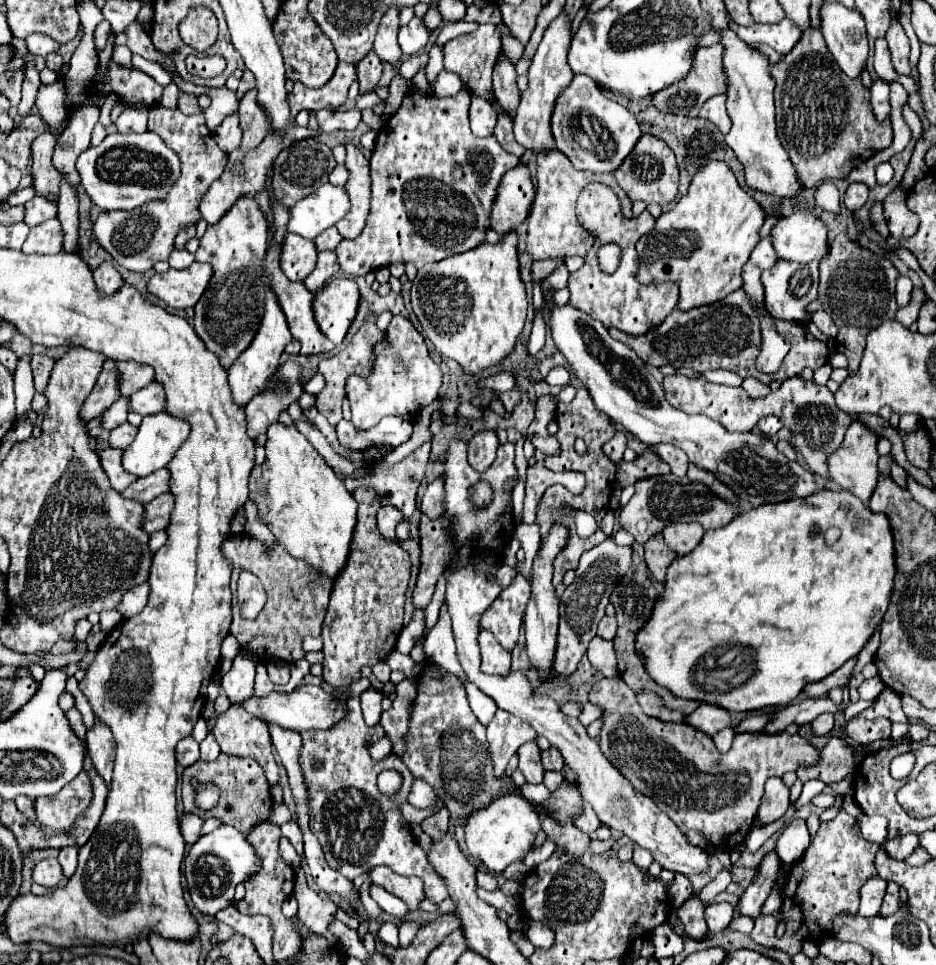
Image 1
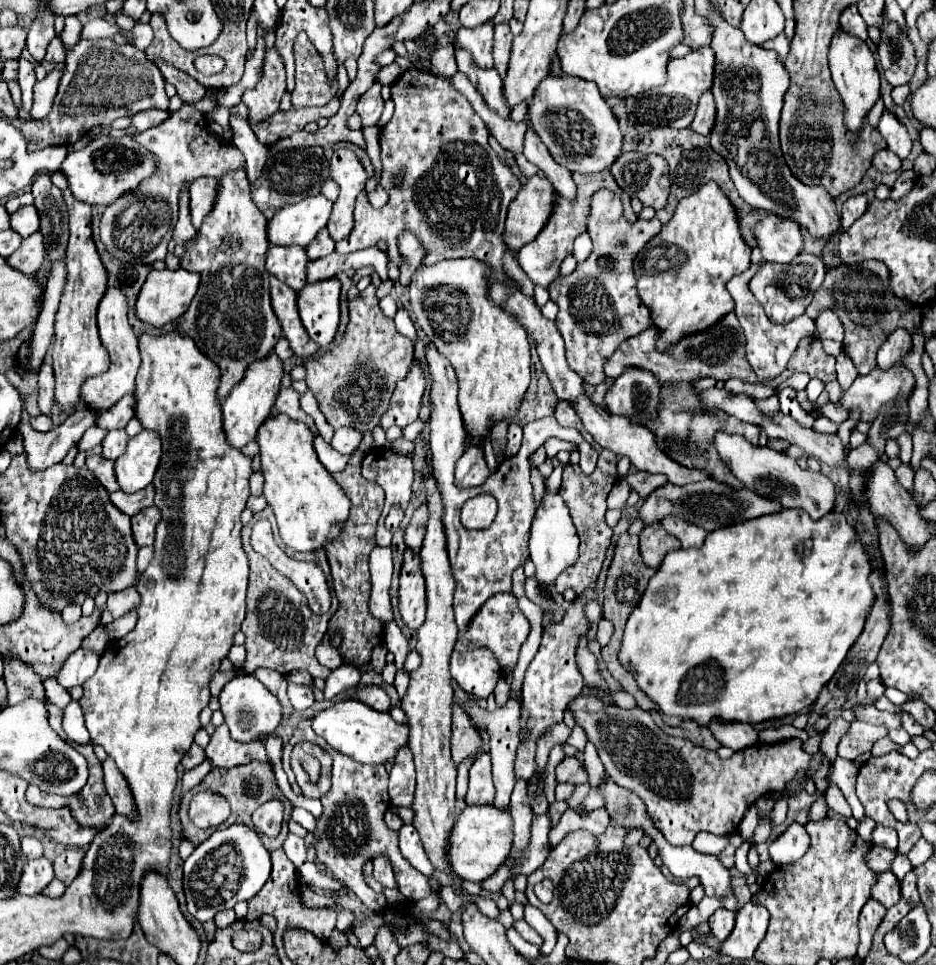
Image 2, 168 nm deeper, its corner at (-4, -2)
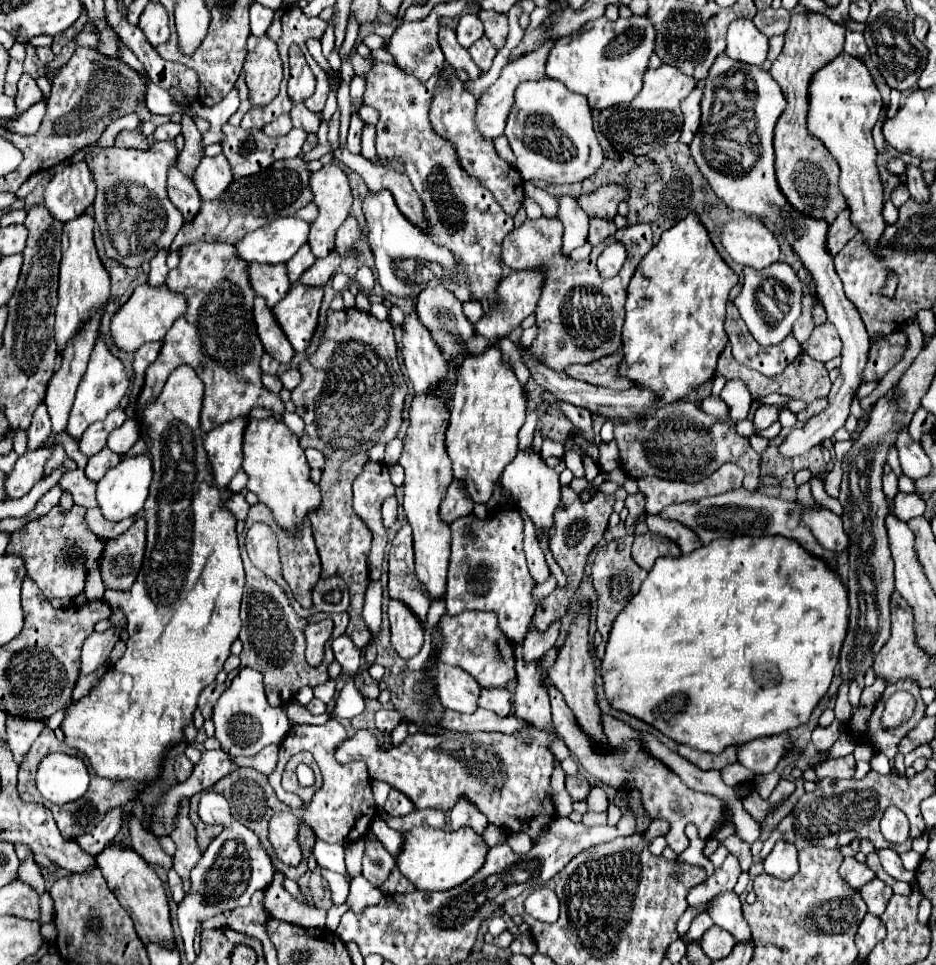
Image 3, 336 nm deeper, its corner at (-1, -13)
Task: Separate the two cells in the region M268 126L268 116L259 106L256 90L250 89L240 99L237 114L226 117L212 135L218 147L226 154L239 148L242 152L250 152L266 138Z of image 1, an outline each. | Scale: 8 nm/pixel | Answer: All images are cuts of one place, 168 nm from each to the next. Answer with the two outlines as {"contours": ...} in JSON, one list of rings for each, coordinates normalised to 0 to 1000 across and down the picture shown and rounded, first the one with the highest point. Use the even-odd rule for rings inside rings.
{"contours":[[[[272,92],[261,96],[261,101],[255,106],[253,120],[260,136],[256,154],[259,158],[267,158],[284,143],[287,131],[285,117],[277,110]]],[[[253,118],[241,121],[238,127],[226,137],[226,140],[233,152],[238,154],[241,160],[246,160],[251,154],[255,154],[260,136],[257,136]]]]}

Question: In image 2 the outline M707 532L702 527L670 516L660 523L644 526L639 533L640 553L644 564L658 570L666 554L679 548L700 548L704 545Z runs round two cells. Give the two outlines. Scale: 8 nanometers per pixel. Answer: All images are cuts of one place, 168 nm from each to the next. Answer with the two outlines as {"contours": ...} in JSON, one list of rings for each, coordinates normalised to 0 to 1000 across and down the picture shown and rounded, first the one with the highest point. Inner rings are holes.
{"contours":[[[[716,535],[706,540],[709,549],[728,563],[728,568],[748,568],[752,565],[755,551],[750,546],[733,541],[732,538]]],[[[705,541],[688,545],[686,551],[683,552],[683,566],[688,584],[703,591],[712,574],[728,568],[728,563],[720,555],[714,553]]]]}

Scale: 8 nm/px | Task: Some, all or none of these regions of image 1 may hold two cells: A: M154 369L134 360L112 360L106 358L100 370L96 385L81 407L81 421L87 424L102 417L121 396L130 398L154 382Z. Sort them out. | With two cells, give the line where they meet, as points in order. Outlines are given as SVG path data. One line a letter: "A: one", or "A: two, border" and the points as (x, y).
A: two, border (115, 360), (114, 363), (118, 373), (117, 388), (121, 395)

